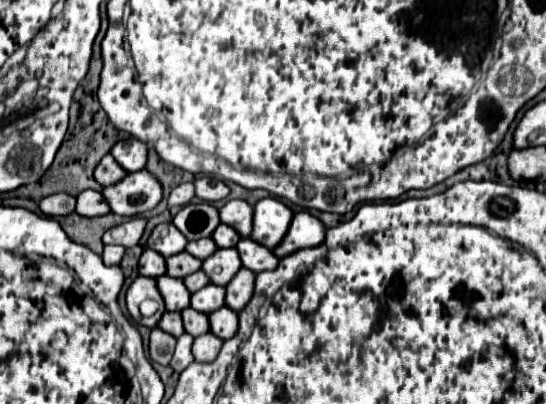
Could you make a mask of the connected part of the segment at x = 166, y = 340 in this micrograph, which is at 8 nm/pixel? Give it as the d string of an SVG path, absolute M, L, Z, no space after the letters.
M154 328L150 334L150 358L158 364L168 364L172 354L174 354L174 346L176 346L176 338L162 332L160 328Z

